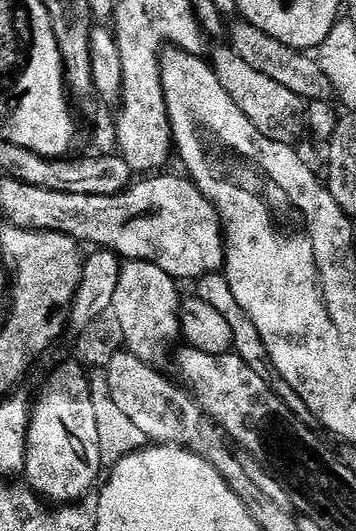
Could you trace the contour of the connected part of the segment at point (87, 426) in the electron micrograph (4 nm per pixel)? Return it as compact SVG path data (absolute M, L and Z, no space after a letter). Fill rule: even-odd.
M69 365L58 377L49 381L41 402L36 402L31 413L28 459L25 473L28 484L46 502L77 503L93 489L93 484L106 468L100 451L98 416L92 399L90 378ZM29 477L29 478L28 478Z

